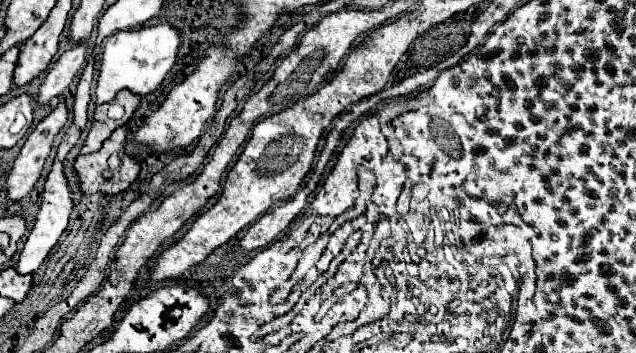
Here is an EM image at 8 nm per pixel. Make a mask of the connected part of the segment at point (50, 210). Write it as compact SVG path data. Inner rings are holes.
M71 126L67 130L67 134L63 136L63 142L59 144L59 150L57 150L57 156L55 156L55 162L53 162L53 168L47 176L47 182L45 182L45 190L43 190L43 196L41 196L41 208L39 208L39 214L37 214L37 220L35 220L35 226L23 246L23 252L19 256L19 262L17 262L17 272L19 274L31 274L35 272L41 262L47 258L49 250L57 244L57 240L61 238L61 234L65 232L67 228L67 222L69 222L69 216L73 212L73 200L71 200L71 190L69 190L69 182L65 180L63 176L63 160L65 156L69 154L69 150L75 146L75 142L79 140L81 136L81 130L77 126Z

